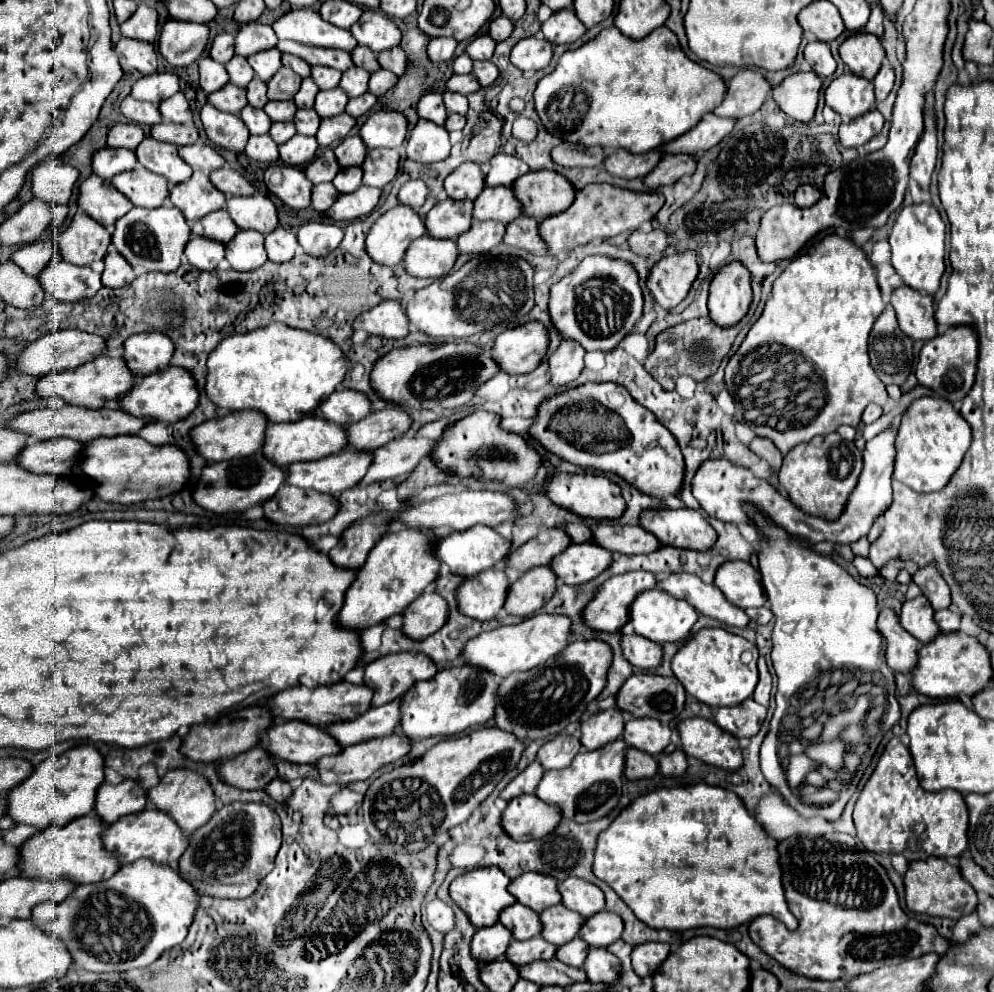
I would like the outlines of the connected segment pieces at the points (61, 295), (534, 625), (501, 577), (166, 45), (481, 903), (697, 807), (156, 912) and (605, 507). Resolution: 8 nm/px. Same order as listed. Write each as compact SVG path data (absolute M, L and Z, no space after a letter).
M52 260L38 278L40 278L42 286L46 288L46 292L60 302L80 302L80 300L92 298L102 288L98 272L94 272L88 266L72 266L64 260Z
M534 614L520 624L514 626L500 626L490 632L482 632L480 636L472 638L462 654L462 662L474 664L478 668L486 668L492 674L504 678L510 672L518 670L532 670L534 666L544 664L550 656L560 654L570 644L572 634L572 620L564 614Z
M500 568L484 570L458 588L460 612L474 620L492 620L506 602L510 582Z
M168 20L160 32L160 54L172 66L190 66L198 62L208 46L210 28L206 24Z
M476 868L472 872L466 872L462 876L458 876L452 884L450 884L450 896L454 898L454 902L468 914L470 922L476 928L482 926L492 926L498 922L498 916L504 908L512 906L516 902L516 898L508 892L508 884L512 880L508 876L504 876L504 872L500 868Z
M706 782L690 784L690 786L678 786L678 788L656 788L652 792L646 792L638 796L628 808L624 808L612 824L600 834L598 846L596 846L596 858L594 858L594 874L602 880L606 880L614 892L632 908L632 912L650 928L666 928L666 930L688 930L688 928L700 928L700 926L714 926L714 928L736 928L740 924L752 922L758 916L774 916L780 918L790 930L798 928L796 916L790 912L786 898L784 898L784 886L782 886L782 870L780 870L780 854L778 854L778 840L772 838L746 810L744 802L732 794L730 790L722 786L710 786Z
M140 858L128 866L122 866L110 880L80 884L64 902L46 902L34 906L32 920L50 936L58 936L60 940L64 940L76 966L92 972L124 972L128 968L144 968L154 962L164 950L180 944L194 922L194 914L200 906L198 900L200 894L196 892L196 888L180 878L180 872L176 868L158 864L150 858Z
M556 474L548 484L548 494L558 506L562 506L582 518L616 520L626 510L626 500L622 496L620 486L610 482L602 474Z

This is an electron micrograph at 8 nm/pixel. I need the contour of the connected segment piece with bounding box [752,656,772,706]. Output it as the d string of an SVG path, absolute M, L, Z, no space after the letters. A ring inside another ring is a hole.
M760 656L760 658L758 658L758 672L760 672L760 682L758 682L758 686L756 686L756 690L754 690L754 696L752 696L752 698L754 698L756 702L760 702L760 704L768 706L768 702L770 702L772 678L770 678L770 672L768 672L768 666L766 666L764 656Z

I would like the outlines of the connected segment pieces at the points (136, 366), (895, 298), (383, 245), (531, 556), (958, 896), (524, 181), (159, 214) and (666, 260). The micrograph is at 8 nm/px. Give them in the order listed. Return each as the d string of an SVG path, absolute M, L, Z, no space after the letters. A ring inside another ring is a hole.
M162 332L134 334L124 342L124 360L136 376L148 376L170 364L174 348L174 342Z
M900 286L892 294L892 306L896 310L900 330L912 340L926 342L938 334L932 296L920 294L908 286Z
M398 204L384 212L366 236L368 254L374 262L394 266L404 260L404 254L412 240L426 234L426 226L410 206Z
M541 528L538 535L520 546L516 552L508 556L508 566L518 570L530 570L534 566L546 566L572 544L572 538L566 530L560 528Z
M926 858L924 862L910 862L908 872L904 874L906 886L906 906L910 912L928 914L938 918L952 918L958 920L968 916L978 906L978 896L972 886L962 878L960 868L946 862L944 858Z
M554 170L528 172L520 176L512 188L524 206L524 214L538 220L544 220L548 214L566 210L576 194L574 184Z
M164 204L154 210L148 208L130 210L124 218L116 222L112 244L132 266L142 266L146 270L174 272L182 264L188 238L190 238L190 226L186 218L172 204Z
M686 250L664 256L654 264L646 286L660 308L672 310L686 298L692 282L698 276L698 258L700 254L696 250Z

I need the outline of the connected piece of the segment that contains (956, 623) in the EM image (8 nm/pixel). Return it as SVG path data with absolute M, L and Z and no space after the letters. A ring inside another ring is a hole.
M950 608L938 610L934 614L934 620L938 622L938 626L940 626L942 632L956 632L960 628L960 614L954 612L954 610L950 610Z

